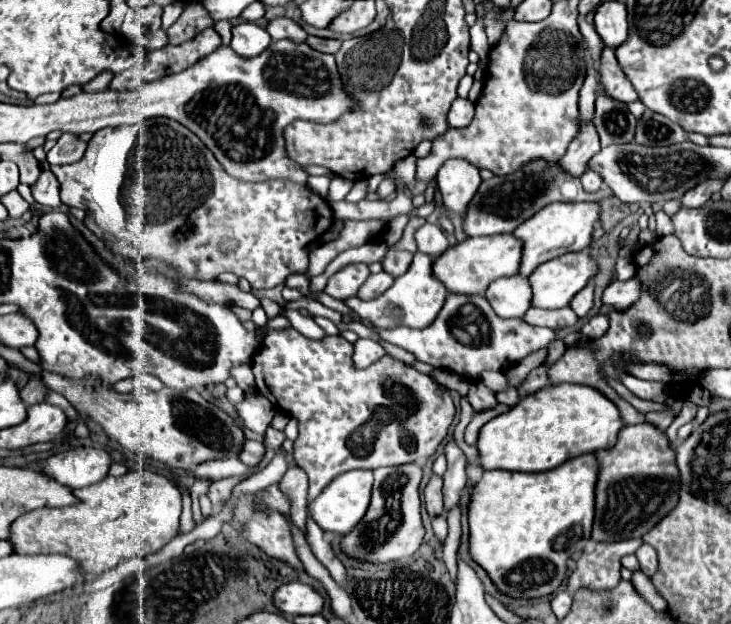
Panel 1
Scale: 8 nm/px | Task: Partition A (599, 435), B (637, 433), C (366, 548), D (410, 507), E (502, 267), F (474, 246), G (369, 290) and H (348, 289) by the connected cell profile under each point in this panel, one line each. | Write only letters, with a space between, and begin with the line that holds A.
A
B
C D
E F
G
H

